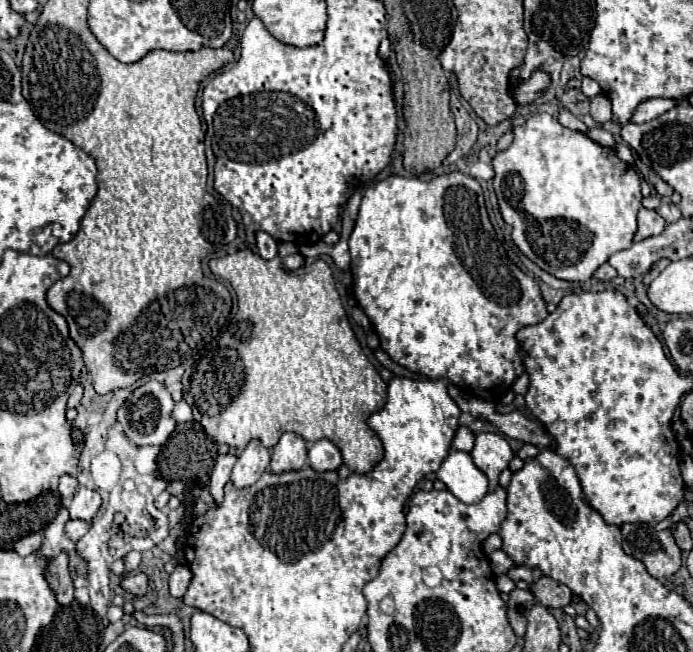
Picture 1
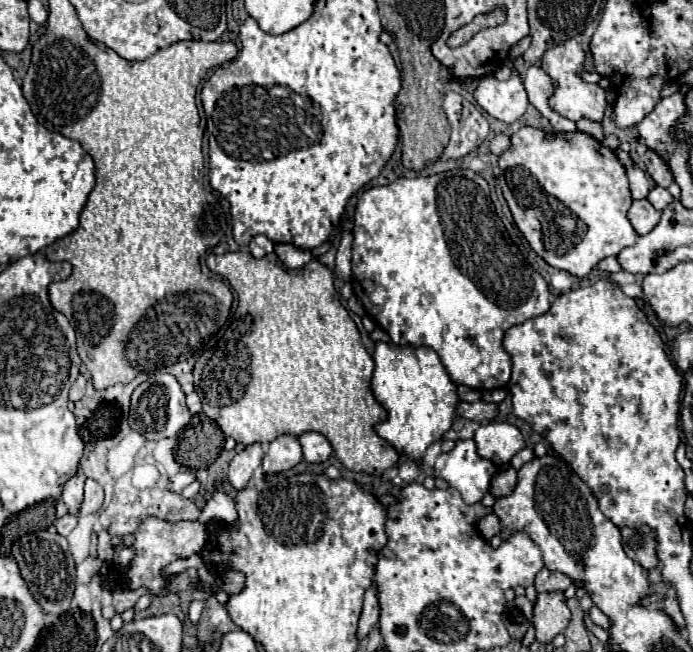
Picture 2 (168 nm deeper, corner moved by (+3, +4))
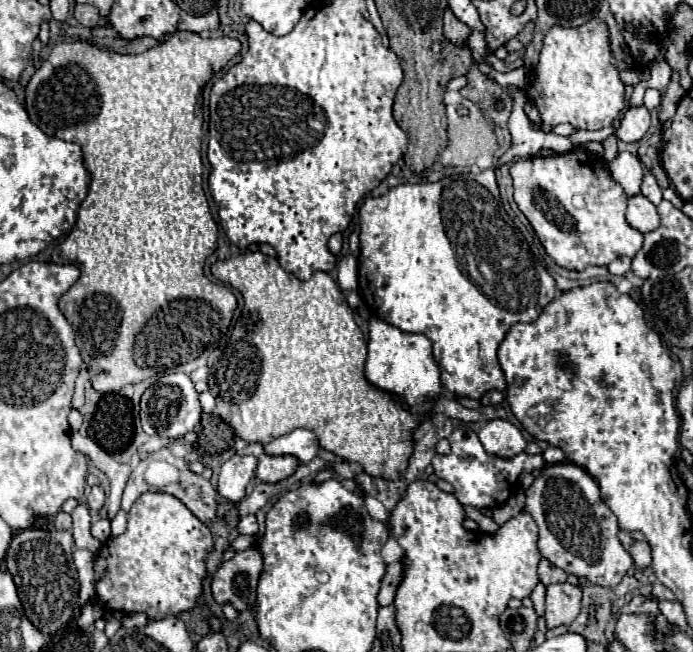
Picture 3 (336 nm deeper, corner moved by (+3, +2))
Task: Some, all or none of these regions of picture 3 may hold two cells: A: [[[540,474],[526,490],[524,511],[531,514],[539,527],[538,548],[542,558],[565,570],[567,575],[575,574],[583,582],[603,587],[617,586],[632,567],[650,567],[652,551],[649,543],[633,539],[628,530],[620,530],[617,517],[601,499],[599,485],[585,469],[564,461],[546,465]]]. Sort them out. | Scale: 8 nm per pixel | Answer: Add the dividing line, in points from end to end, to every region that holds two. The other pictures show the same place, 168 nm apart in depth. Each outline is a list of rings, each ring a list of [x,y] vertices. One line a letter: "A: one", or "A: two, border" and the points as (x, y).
A: two, border (619, 529), (617, 539), (629, 554), (634, 566)

